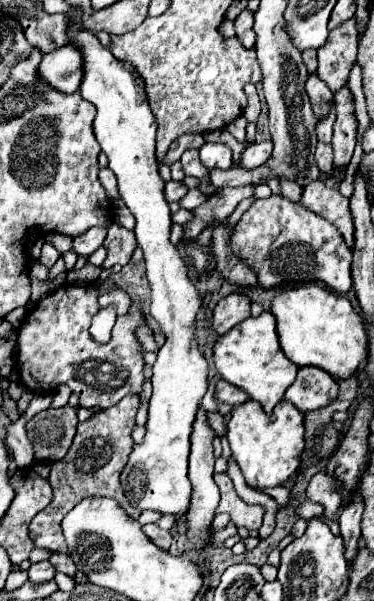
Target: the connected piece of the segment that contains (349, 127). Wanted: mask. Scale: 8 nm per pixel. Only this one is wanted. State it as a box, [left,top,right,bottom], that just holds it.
[330,86,358,168]

